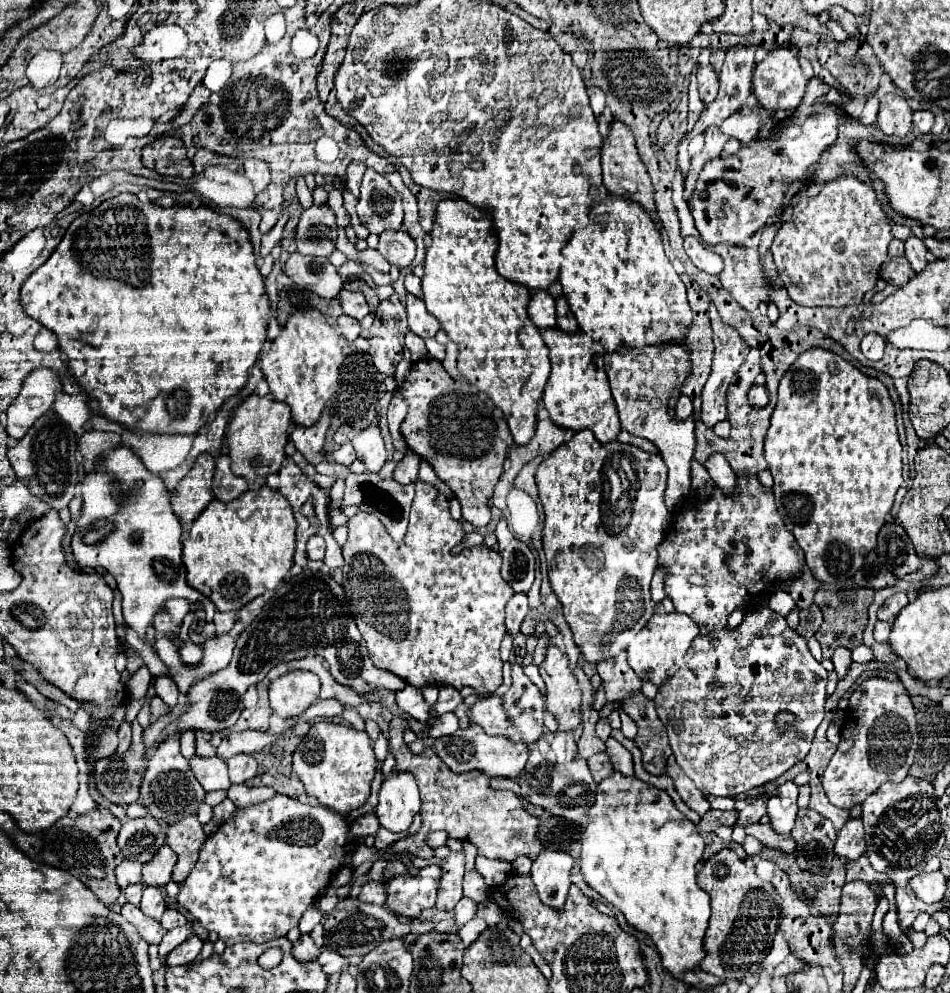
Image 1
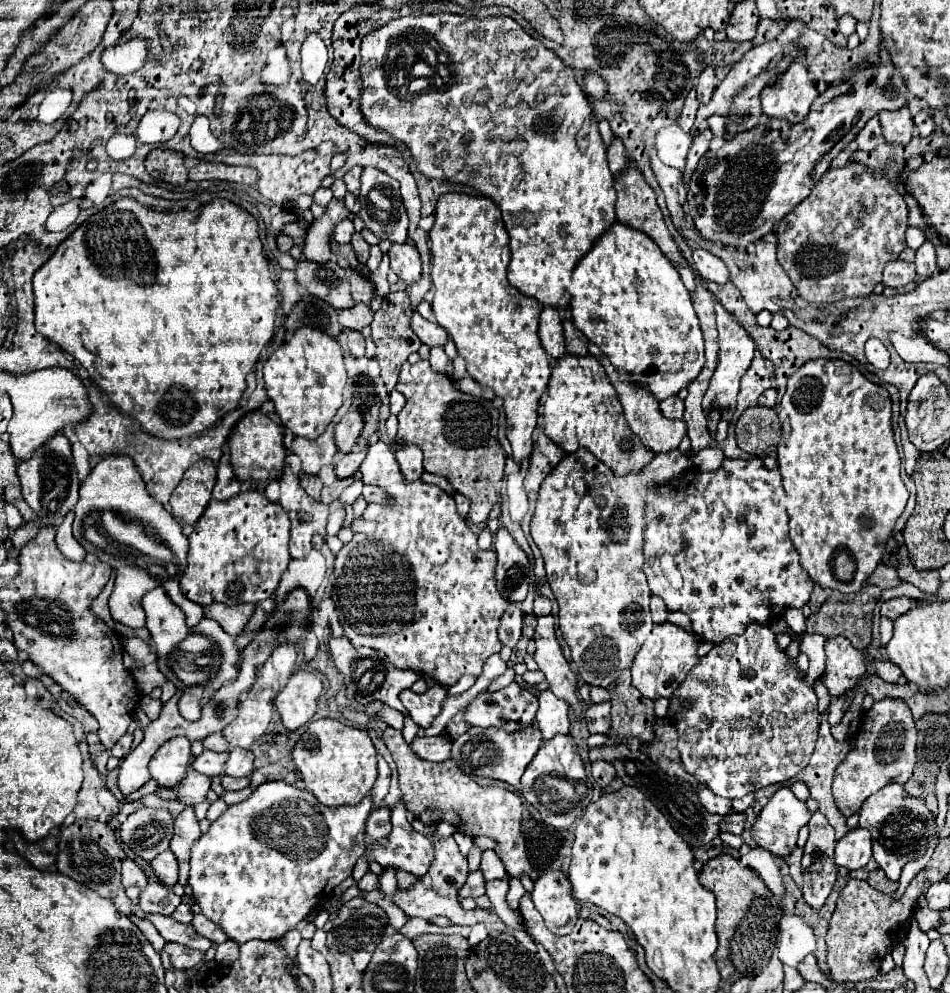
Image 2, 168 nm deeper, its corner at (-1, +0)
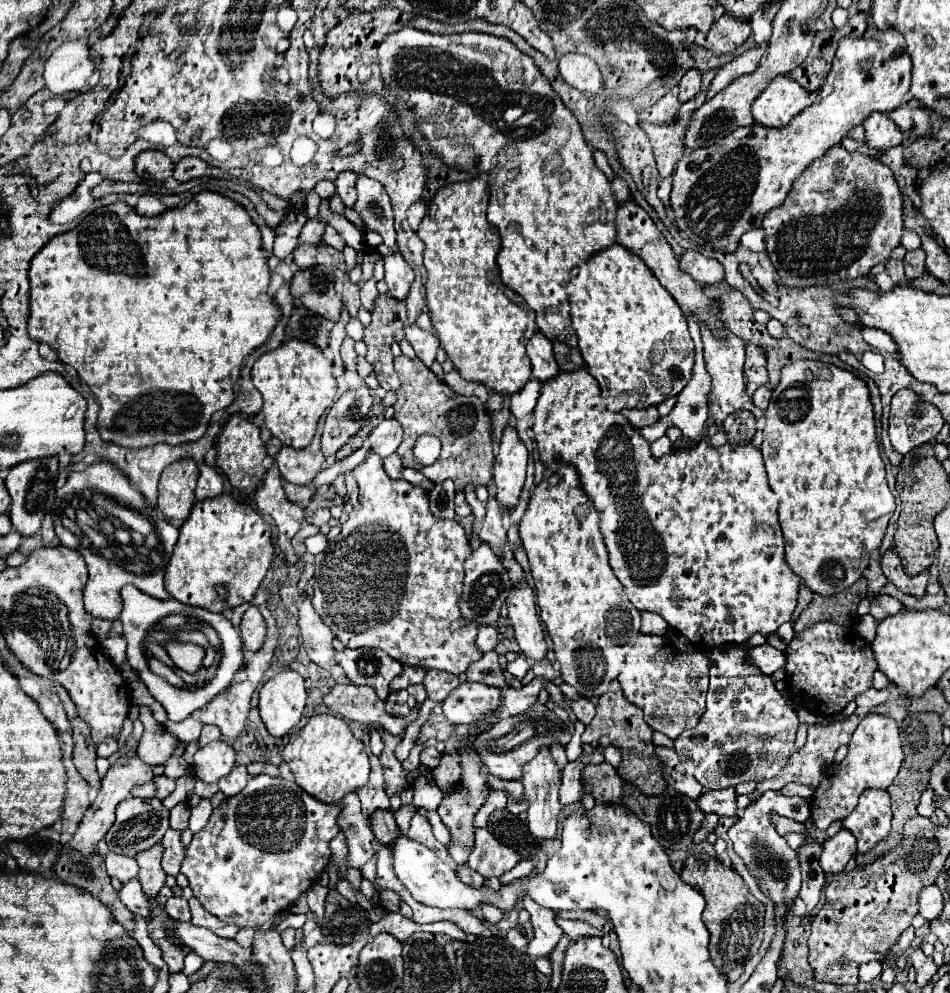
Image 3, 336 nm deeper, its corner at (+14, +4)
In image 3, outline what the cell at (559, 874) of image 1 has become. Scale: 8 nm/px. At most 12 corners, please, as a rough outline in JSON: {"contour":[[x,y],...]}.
{"contour":[[522,898],[530,912],[534,938],[528,954],[550,956],[562,938],[556,912]]}

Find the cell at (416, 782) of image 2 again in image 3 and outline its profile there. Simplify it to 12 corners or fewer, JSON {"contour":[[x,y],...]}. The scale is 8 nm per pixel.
{"contour":[[380,732],[386,792],[396,796],[414,786],[428,768],[408,772],[396,758],[398,736]]}

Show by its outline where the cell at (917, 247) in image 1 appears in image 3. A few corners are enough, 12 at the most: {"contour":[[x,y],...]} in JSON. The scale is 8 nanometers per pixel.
{"contour":[[910,250],[904,256],[906,278],[926,274],[924,250]]}

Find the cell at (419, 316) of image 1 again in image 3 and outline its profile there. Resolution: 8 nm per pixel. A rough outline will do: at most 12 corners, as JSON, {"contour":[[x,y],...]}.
{"contour":[[406,326],[406,340],[416,356],[430,368],[438,338],[432,332]]}

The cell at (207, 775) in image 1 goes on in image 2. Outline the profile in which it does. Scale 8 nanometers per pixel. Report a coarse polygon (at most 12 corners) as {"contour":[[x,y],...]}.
{"contour":[[223,776],[225,790],[243,790],[251,782],[245,778]]}

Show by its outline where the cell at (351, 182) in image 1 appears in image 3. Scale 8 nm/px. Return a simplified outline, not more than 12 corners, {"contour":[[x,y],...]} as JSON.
{"contour":[[340,174],[334,180],[336,192],[346,206],[356,202],[356,174]]}

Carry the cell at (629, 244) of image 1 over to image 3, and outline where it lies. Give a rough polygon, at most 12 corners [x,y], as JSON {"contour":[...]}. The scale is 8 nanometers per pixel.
{"contour":[[620,244],[568,280],[608,410],[682,392],[678,302]]}

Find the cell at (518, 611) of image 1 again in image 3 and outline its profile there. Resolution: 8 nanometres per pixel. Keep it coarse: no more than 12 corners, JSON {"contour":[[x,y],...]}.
{"contour":[[480,626],[476,646],[482,652],[494,650],[498,644],[498,628]]}

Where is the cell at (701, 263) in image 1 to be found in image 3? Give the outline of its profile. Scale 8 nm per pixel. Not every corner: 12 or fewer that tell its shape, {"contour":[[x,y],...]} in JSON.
{"contour":[[686,250],[680,268],[700,284],[724,280],[718,260]]}

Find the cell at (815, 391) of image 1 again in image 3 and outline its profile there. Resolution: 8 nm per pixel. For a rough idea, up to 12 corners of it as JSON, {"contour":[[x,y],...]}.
{"contour":[[784,366],[764,456],[786,562],[850,588],[896,508],[868,386]]}

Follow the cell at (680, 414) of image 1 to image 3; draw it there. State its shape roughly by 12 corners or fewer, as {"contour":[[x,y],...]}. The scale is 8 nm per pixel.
{"contour":[[656,406],[630,410],[628,420],[634,428],[654,424],[660,414]]}

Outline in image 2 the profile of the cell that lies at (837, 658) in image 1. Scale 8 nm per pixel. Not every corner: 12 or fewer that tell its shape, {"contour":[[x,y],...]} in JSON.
{"contour":[[843,636],[825,640],[831,696],[865,676],[865,656]]}

